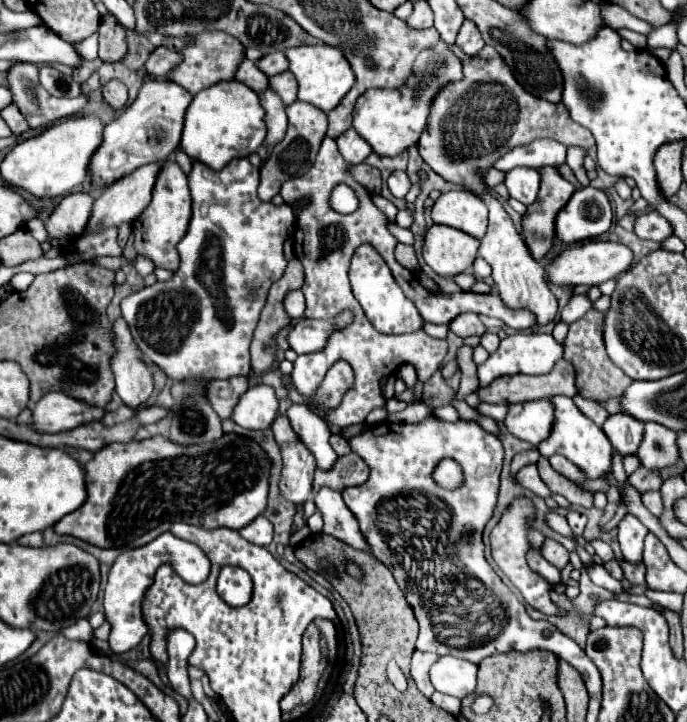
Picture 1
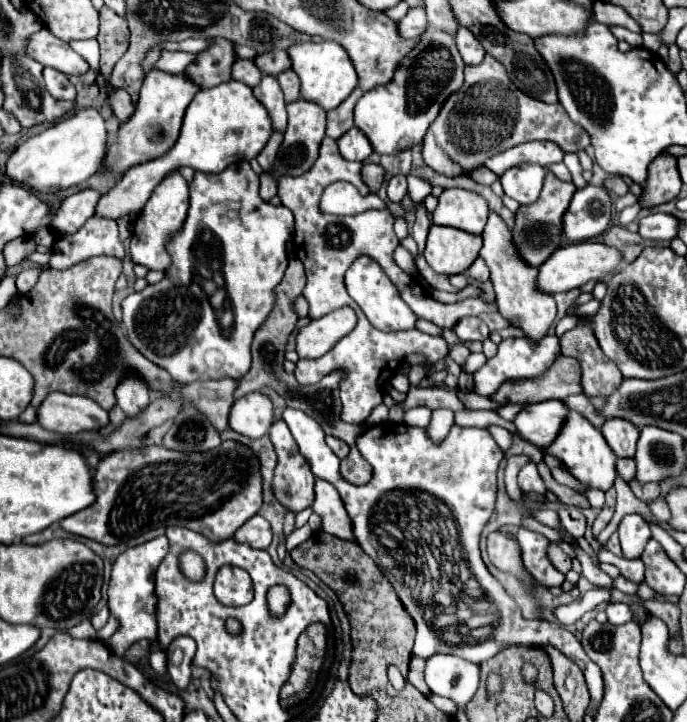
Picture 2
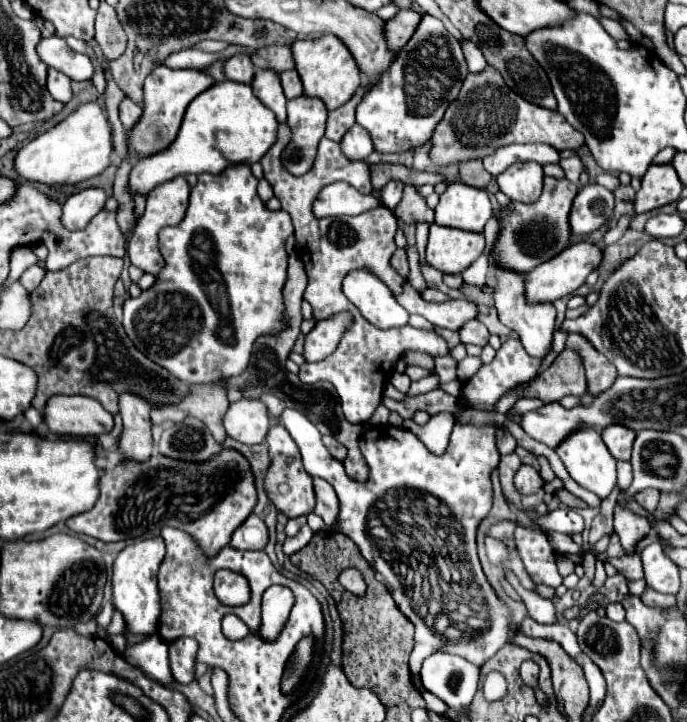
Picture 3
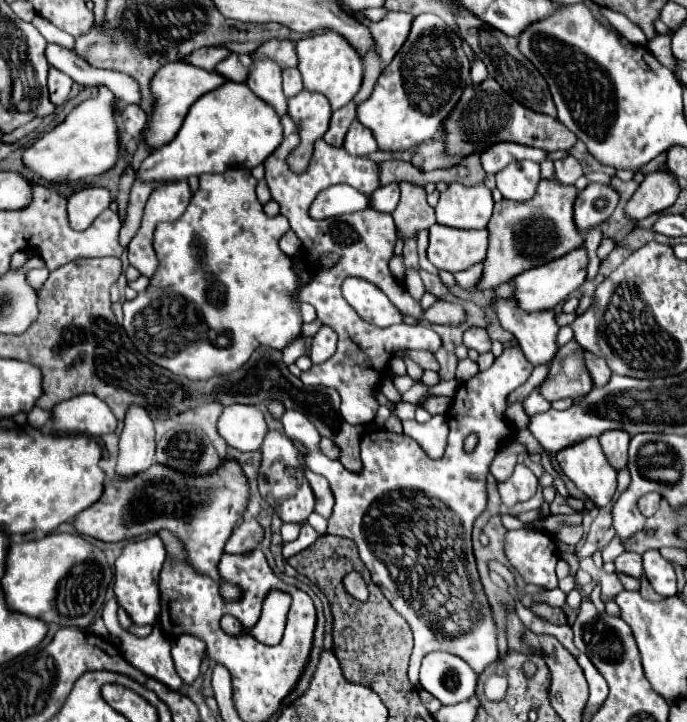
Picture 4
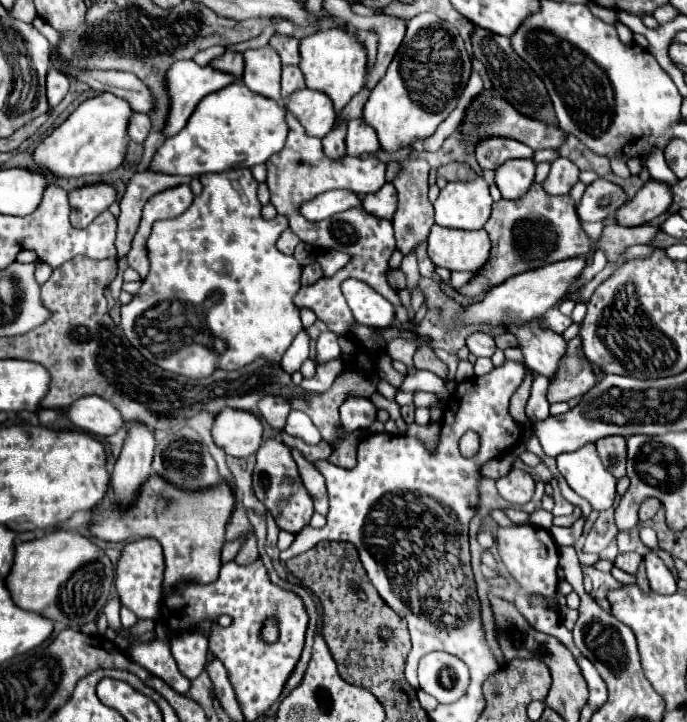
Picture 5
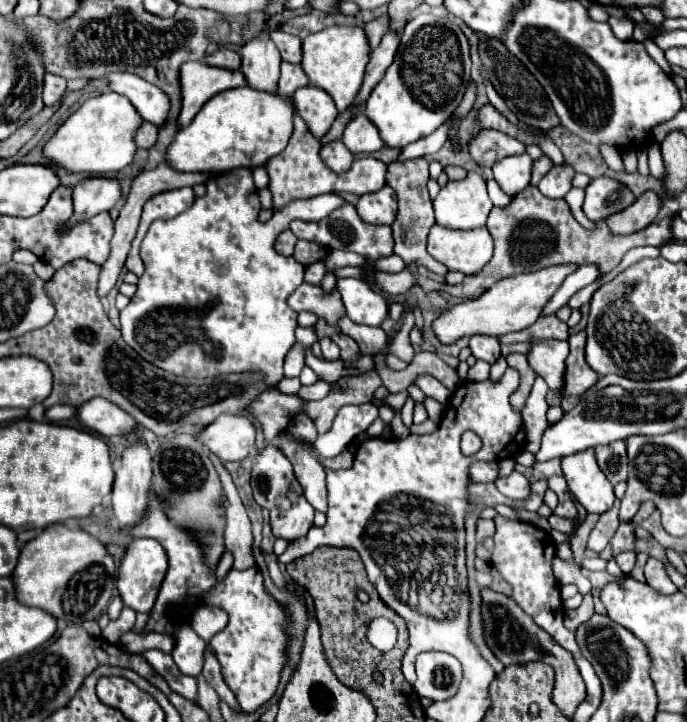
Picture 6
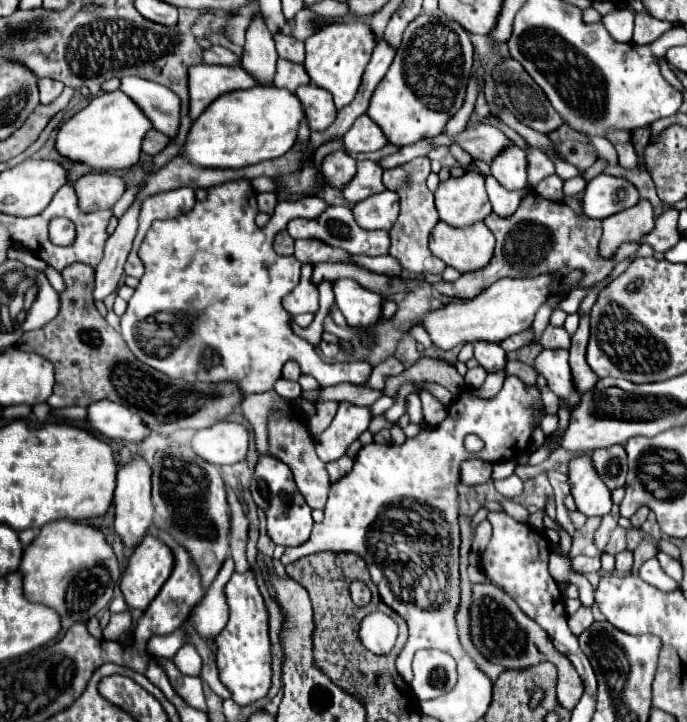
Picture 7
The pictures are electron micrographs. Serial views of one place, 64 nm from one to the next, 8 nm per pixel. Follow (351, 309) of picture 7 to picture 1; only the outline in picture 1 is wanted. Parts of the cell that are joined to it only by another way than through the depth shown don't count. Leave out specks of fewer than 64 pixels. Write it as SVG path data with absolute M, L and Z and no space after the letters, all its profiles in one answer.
M360 244L352 256L352 266L350 266L350 284L352 292L362 304L368 320L374 324L376 330L382 334L408 334L408 332L418 332L424 326L424 318L416 310L414 302L408 300L402 292L402 288L396 284L388 264L384 258L372 248L372 244Z

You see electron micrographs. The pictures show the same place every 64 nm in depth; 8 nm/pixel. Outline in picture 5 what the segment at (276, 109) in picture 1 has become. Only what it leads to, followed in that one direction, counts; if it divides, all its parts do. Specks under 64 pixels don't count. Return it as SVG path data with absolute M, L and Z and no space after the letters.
M268 46L258 50L246 50L244 60L246 60L246 70L244 70L242 82L252 92L278 102L278 106L284 106L284 100L280 96L282 66L276 52L272 52L272 48Z

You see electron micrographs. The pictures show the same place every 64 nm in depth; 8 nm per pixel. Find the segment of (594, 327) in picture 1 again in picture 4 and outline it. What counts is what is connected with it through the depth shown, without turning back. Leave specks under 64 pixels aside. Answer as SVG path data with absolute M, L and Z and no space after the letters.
M584 352L584 360L586 360L586 368L592 376L592 382L594 386L602 386L602 384L608 384L610 376L612 376L612 370L608 368L606 360L596 356L596 354L590 354L590 352Z

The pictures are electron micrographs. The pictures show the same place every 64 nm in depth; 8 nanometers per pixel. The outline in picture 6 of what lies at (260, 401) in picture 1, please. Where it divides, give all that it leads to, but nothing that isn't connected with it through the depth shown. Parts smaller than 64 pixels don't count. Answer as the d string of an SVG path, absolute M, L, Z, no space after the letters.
M222 414L206 426L200 442L222 458L222 462L244 460L256 448L256 426L244 414Z

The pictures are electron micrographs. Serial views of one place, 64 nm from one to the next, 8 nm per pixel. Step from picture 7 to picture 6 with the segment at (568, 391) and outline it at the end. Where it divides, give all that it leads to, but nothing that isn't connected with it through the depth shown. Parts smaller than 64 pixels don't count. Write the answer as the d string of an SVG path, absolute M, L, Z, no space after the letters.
M530 340L528 364L532 370L546 380L550 386L562 386L564 376L564 360L568 356L566 340Z

